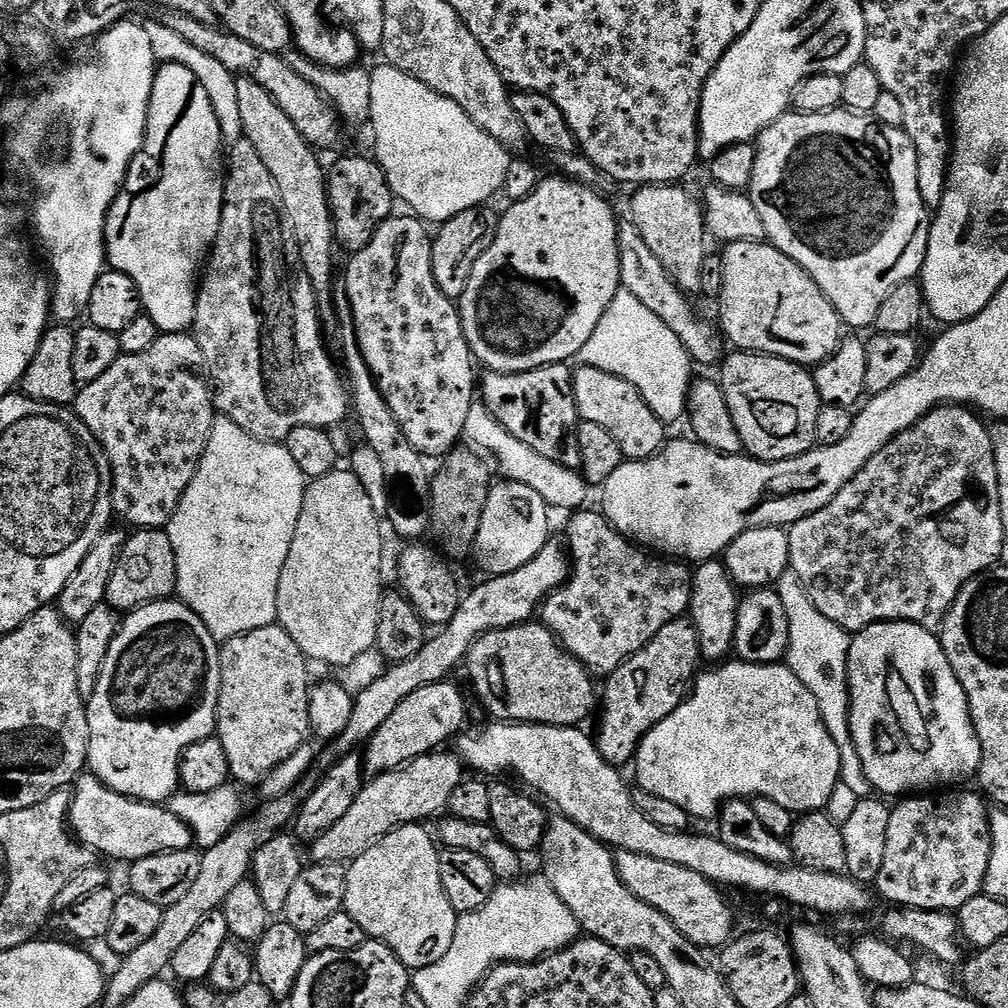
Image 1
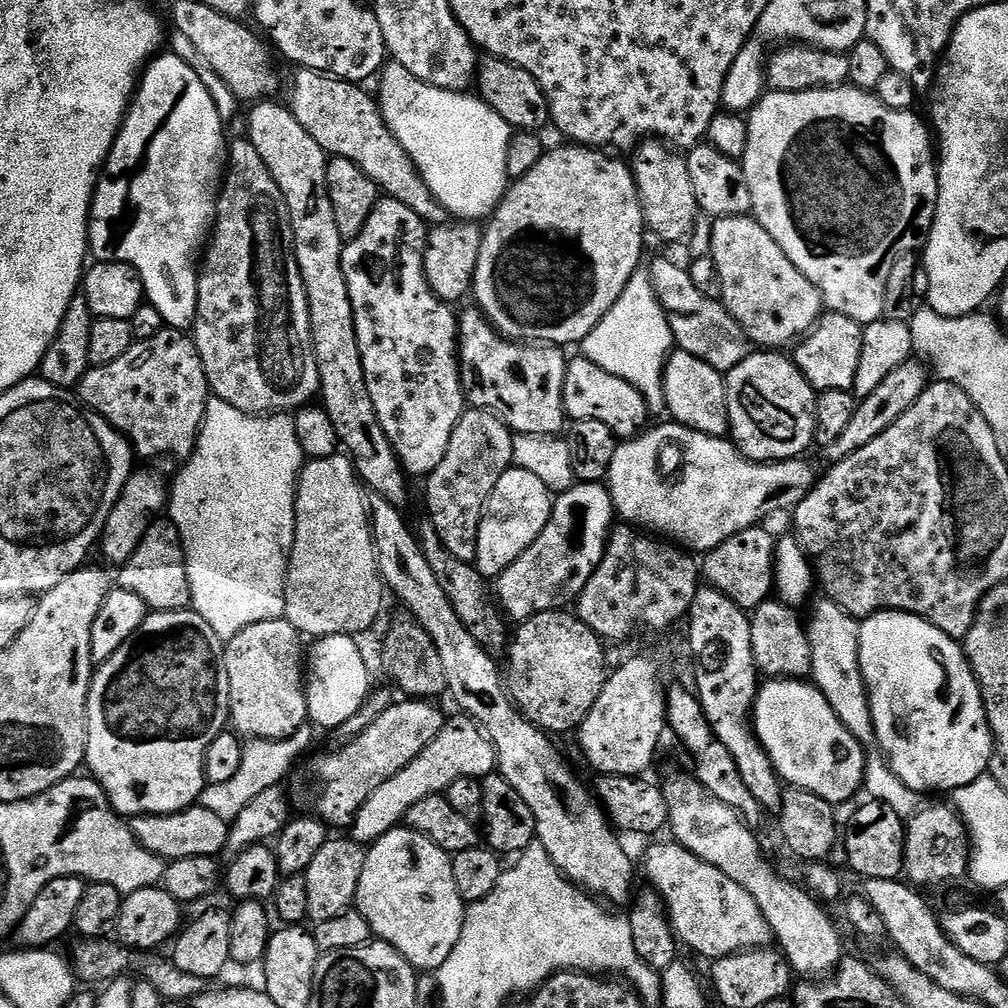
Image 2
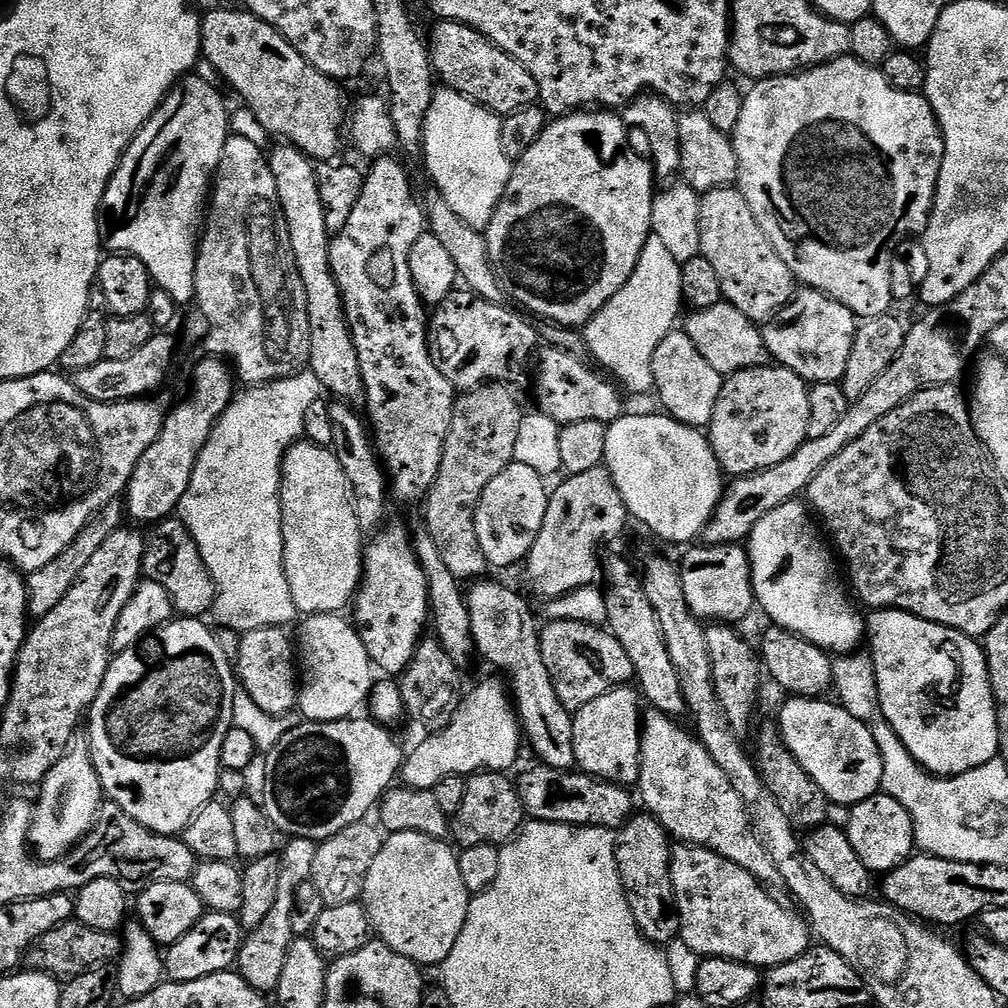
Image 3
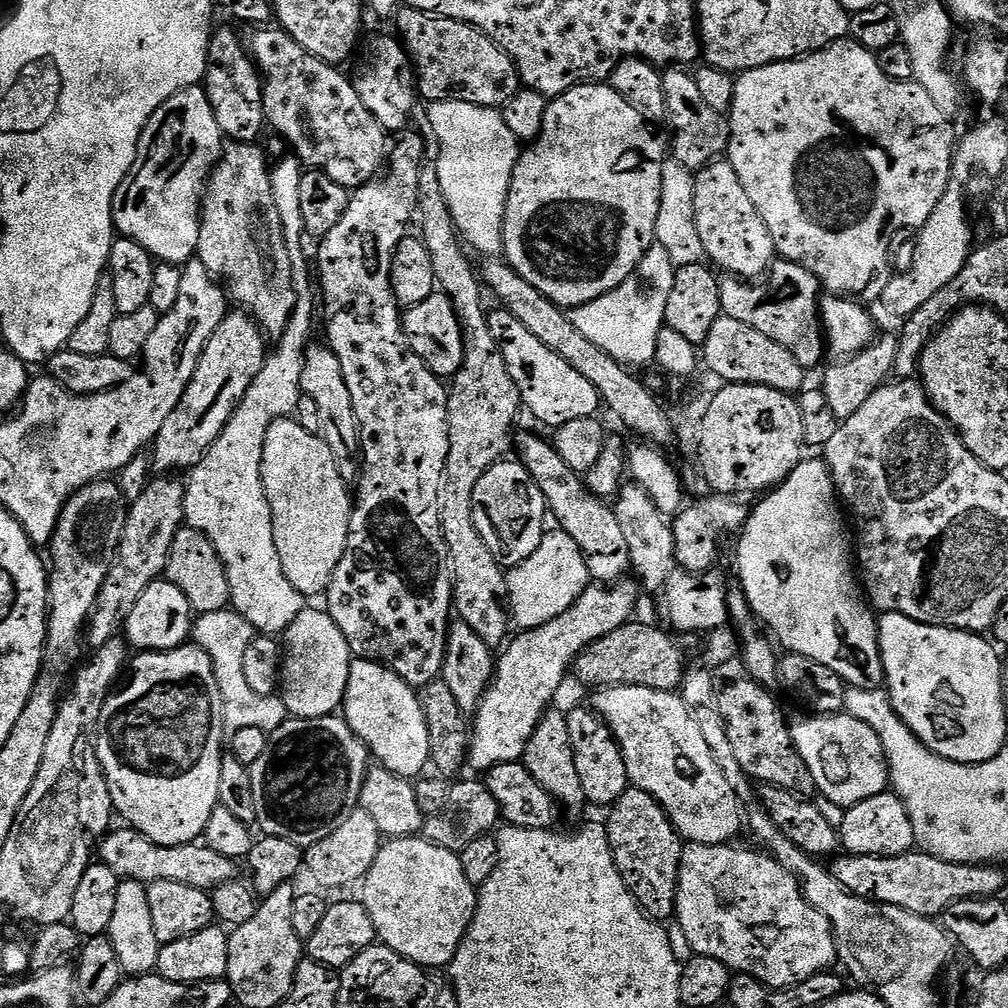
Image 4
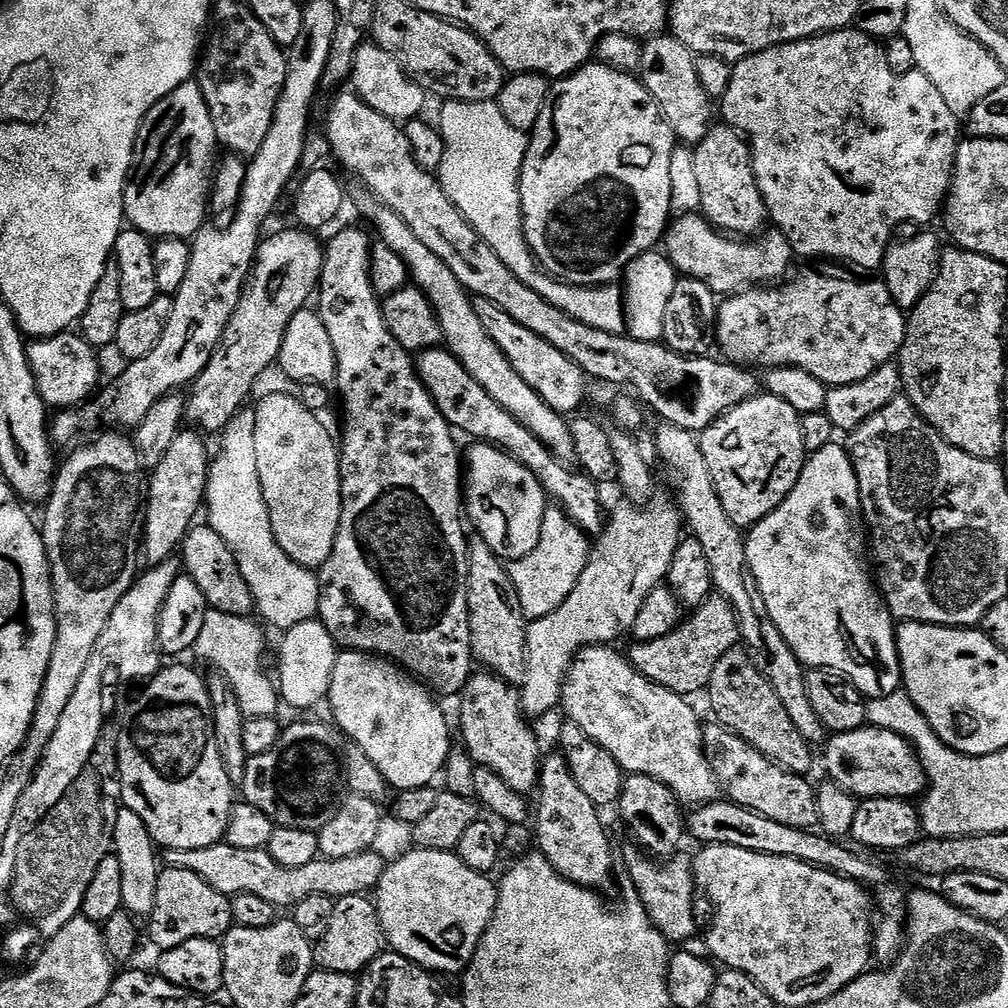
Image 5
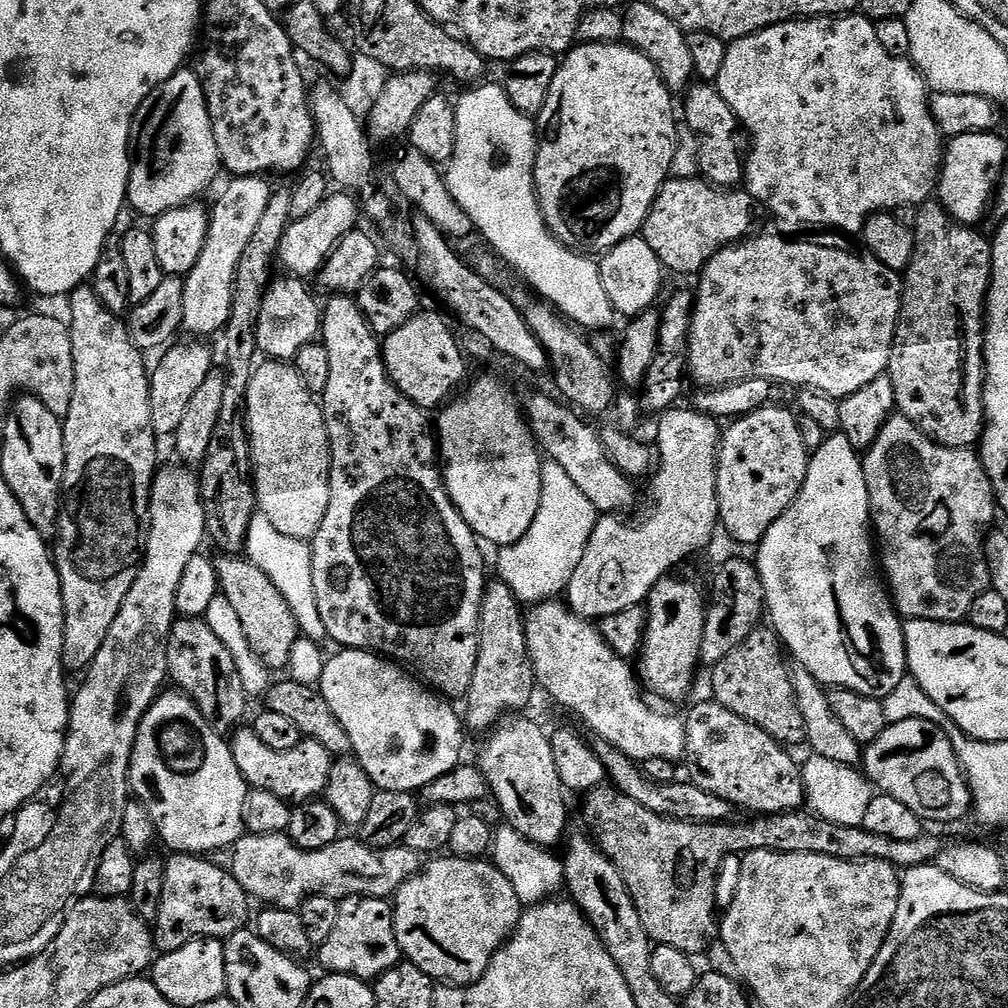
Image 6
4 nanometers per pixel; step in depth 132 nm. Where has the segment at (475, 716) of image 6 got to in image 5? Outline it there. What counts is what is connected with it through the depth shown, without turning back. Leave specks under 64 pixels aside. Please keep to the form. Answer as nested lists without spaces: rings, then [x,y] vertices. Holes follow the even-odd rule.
[[[476,538],[468,549],[468,621],[472,654],[485,669],[513,686],[523,685],[528,669],[526,634],[529,621],[524,618],[518,590],[510,578],[505,561],[495,556],[485,540]]]

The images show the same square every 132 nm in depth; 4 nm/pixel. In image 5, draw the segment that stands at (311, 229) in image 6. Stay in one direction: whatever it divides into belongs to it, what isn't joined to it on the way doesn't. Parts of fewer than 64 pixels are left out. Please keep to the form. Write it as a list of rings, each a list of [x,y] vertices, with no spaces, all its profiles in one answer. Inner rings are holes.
[[[291,227],[273,240],[261,239],[248,283],[220,345],[210,358],[208,373],[191,385],[192,397],[189,395],[186,400],[186,420],[201,433],[220,434],[232,423],[237,412],[245,407],[244,399],[251,394],[256,379],[279,361],[282,342],[294,314],[305,311],[309,307],[308,299],[317,295],[325,249],[312,237],[315,235],[311,231]]]

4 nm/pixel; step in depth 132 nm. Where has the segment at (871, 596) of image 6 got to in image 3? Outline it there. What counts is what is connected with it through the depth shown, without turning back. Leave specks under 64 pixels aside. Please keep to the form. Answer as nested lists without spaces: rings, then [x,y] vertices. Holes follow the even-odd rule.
[[[795,499],[768,514],[754,528],[746,547],[752,559],[756,603],[761,609],[764,607],[775,627],[798,634],[829,654],[852,654],[860,643],[865,643],[866,620],[863,615],[860,617],[861,609],[848,601],[849,593],[840,592],[840,580],[832,565],[833,553],[824,549],[812,520],[809,505]]]

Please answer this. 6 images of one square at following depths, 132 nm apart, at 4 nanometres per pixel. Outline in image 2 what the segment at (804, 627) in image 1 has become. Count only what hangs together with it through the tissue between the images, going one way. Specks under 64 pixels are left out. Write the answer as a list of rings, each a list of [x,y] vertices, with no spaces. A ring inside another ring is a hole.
[[[820,598],[812,612],[812,621],[809,619],[806,627],[812,651],[811,679],[850,734],[863,744],[865,753],[872,754],[872,751],[877,751],[878,745],[868,705],[868,691],[860,669],[860,625],[861,621],[842,610],[842,606],[833,600]]]

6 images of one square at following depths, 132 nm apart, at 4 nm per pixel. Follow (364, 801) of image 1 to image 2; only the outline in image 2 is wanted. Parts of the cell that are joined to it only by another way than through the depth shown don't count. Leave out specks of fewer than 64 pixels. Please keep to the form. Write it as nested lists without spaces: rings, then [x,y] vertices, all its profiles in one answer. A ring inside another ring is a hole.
[[[460,714],[457,717],[457,720],[449,719],[445,723],[444,729],[429,742],[426,750],[422,750],[422,754],[418,754],[418,758],[414,758],[414,762],[410,762],[402,770],[398,770],[398,774],[394,774],[394,778],[382,782],[378,786],[378,790],[374,790],[370,794],[370,798],[366,798],[366,802],[362,802],[356,819],[350,825],[351,839],[358,844],[371,846],[378,838],[382,838],[382,834],[401,827],[404,816],[410,810],[410,806],[422,802],[422,798],[447,793],[449,786],[454,782],[458,782],[458,778],[483,778],[493,775],[497,771],[496,751],[491,742],[489,742],[488,737],[467,716]]]

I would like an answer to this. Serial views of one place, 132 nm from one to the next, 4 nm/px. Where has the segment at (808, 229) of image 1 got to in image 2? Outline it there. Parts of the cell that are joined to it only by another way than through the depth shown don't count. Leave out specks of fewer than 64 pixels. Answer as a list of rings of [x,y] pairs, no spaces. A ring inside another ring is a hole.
[[[833,86],[830,88],[811,88],[801,92],[765,91],[759,102],[747,113],[748,141],[746,154],[742,158],[746,182],[750,186],[752,199],[751,215],[774,238],[778,246],[794,262],[794,266],[820,292],[823,307],[829,312],[837,312],[850,318],[861,326],[873,324],[884,315],[886,282],[890,282],[890,270],[900,259],[909,254],[916,254],[928,242],[928,235],[934,222],[938,206],[938,156],[934,151],[934,136],[929,125],[916,117],[915,111],[899,112],[890,110],[877,98],[875,91],[855,86]]]

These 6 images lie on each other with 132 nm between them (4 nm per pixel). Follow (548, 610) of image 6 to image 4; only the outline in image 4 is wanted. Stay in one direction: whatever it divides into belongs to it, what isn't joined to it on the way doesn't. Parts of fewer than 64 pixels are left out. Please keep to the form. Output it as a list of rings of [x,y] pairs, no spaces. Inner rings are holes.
[[[623,684],[601,688],[593,696],[596,697],[590,701],[591,707],[620,743],[631,787],[641,788],[652,795],[669,814],[672,824],[685,841],[694,844],[727,844],[735,841],[740,824],[742,828],[742,801],[732,789],[732,781],[722,774],[722,766],[718,766],[710,742],[706,742],[704,725],[697,713],[685,704],[683,695]]]

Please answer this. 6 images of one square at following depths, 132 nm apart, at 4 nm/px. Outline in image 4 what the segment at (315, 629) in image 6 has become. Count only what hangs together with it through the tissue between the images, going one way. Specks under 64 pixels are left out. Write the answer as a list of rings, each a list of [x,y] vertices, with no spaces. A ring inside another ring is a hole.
[[[287,155],[271,167],[270,178],[274,201],[282,219],[286,246],[290,252],[296,308],[286,331],[278,338],[280,349],[265,359],[258,378],[254,378],[250,390],[236,407],[236,413],[222,434],[196,463],[196,467],[191,469],[189,476],[192,477],[187,477],[184,495],[187,527],[196,528],[204,532],[206,538],[210,538],[228,574],[232,590],[231,607],[242,614],[242,618],[249,620],[260,634],[287,632],[290,622],[294,622],[294,618],[298,618],[298,614],[306,607],[305,597],[290,584],[282,570],[282,562],[274,546],[272,511],[262,482],[262,454],[266,434],[273,422],[295,413],[296,403],[302,395],[300,383],[304,356],[310,347],[308,335],[312,332],[312,315],[318,312],[318,296],[314,291],[313,279],[312,282],[310,280],[310,268],[304,254],[306,233],[299,199],[304,166],[298,156]]]

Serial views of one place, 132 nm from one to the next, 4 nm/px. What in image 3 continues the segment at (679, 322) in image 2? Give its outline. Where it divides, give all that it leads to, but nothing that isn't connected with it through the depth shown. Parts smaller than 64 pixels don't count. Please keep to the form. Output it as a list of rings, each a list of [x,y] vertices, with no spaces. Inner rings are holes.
[[[721,302],[691,314],[693,316],[685,324],[683,321],[683,331],[688,333],[694,346],[698,346],[698,354],[702,354],[702,358],[706,358],[706,362],[710,362],[710,366],[714,366],[714,370],[718,370],[721,376],[727,378],[747,368],[759,368],[765,363],[764,333],[756,321],[742,314],[742,310],[730,303]]]

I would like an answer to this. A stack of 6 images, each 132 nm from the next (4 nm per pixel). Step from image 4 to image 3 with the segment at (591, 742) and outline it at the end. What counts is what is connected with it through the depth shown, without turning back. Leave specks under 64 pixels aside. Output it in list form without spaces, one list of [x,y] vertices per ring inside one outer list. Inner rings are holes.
[[[625,686],[610,690],[602,694],[602,698],[594,698],[594,702],[575,709],[572,721],[576,768],[579,771],[585,776],[595,776],[597,780],[609,780],[625,786],[639,785],[644,746],[640,704],[641,693],[635,687]]]

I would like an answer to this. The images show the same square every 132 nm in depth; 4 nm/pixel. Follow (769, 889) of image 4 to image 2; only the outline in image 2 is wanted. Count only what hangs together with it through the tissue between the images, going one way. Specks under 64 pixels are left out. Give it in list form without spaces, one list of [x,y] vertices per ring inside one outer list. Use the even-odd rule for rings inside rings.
[[[675,842],[669,844],[652,844],[644,856],[644,872],[652,882],[651,887],[660,893],[667,908],[667,917],[671,929],[681,945],[693,948],[700,956],[705,956],[708,962],[721,960],[735,952],[762,948],[773,943],[774,937],[758,902],[745,888],[738,886],[734,878],[730,878],[722,870],[705,860],[699,860],[694,853]]]

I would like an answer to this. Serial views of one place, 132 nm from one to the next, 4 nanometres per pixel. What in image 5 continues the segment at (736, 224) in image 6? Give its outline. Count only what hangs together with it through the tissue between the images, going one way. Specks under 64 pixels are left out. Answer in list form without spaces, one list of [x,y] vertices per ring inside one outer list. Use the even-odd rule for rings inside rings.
[[[680,214],[669,223],[662,248],[681,277],[698,278],[717,293],[728,294],[741,285],[764,286],[769,282],[783,281],[787,277],[784,275],[794,261],[792,246],[779,230],[771,231],[763,233],[765,236],[761,244],[747,244],[747,239],[733,238],[713,228],[712,223],[704,219],[703,215]]]

